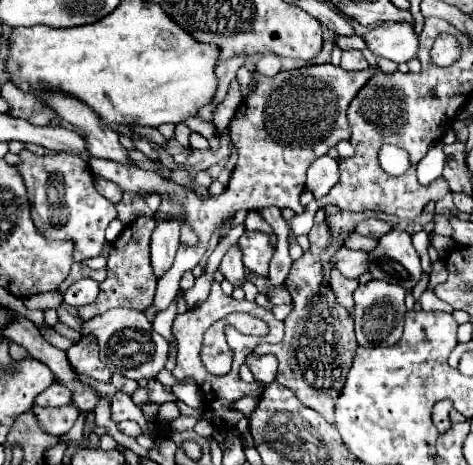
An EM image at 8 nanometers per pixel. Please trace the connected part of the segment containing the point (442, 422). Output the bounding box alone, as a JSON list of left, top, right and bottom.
[432,400,452,434]

